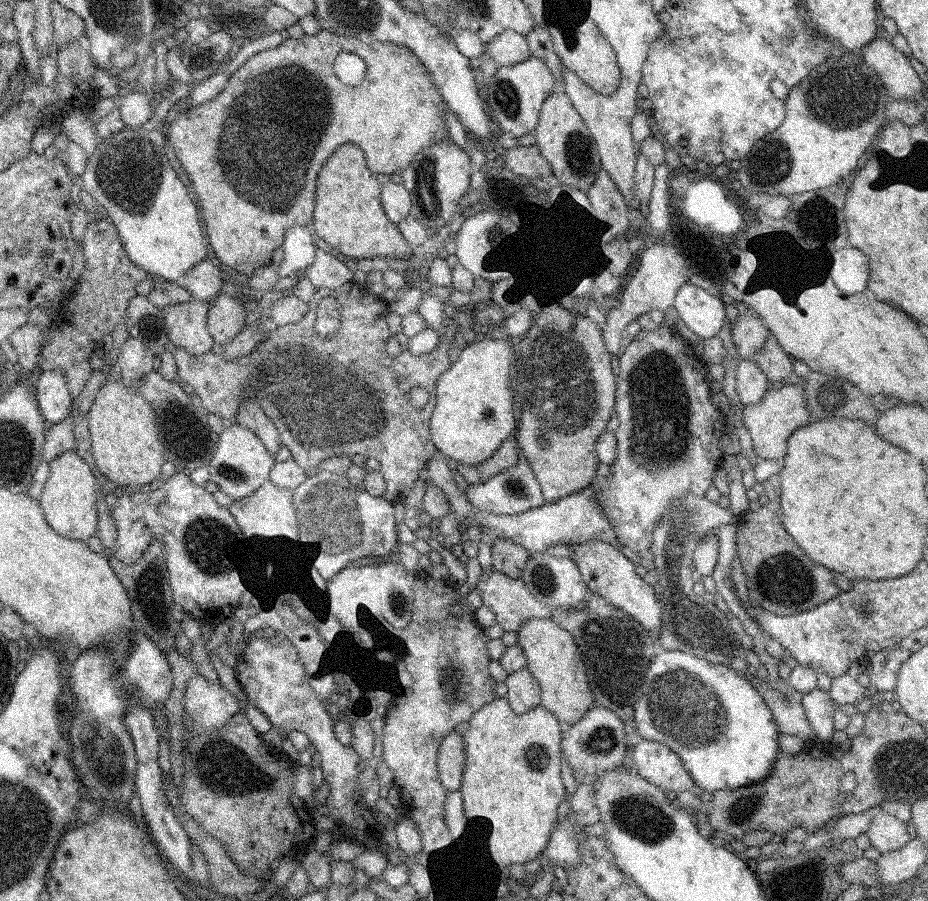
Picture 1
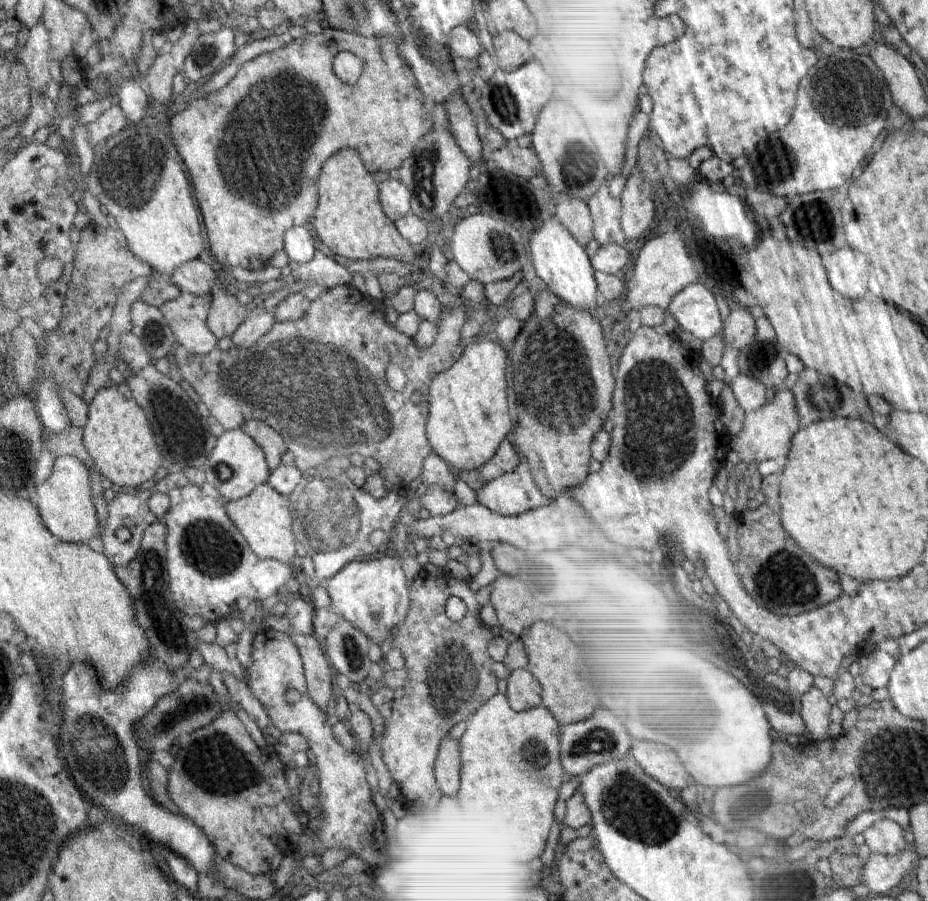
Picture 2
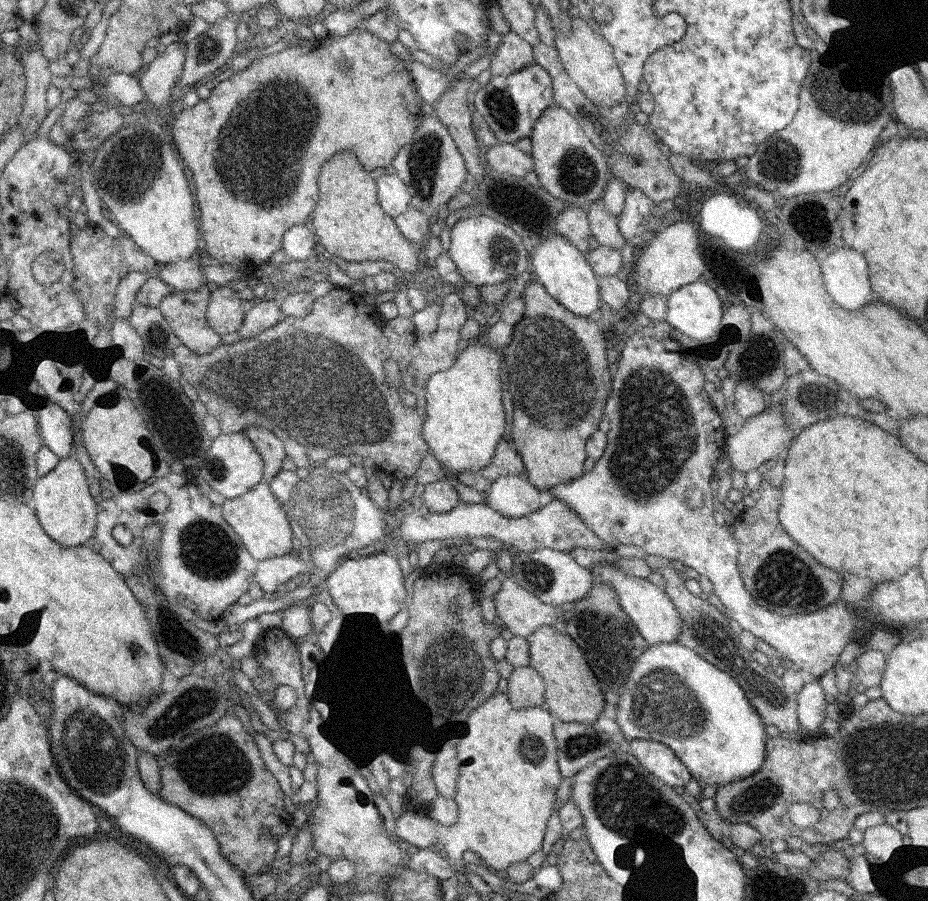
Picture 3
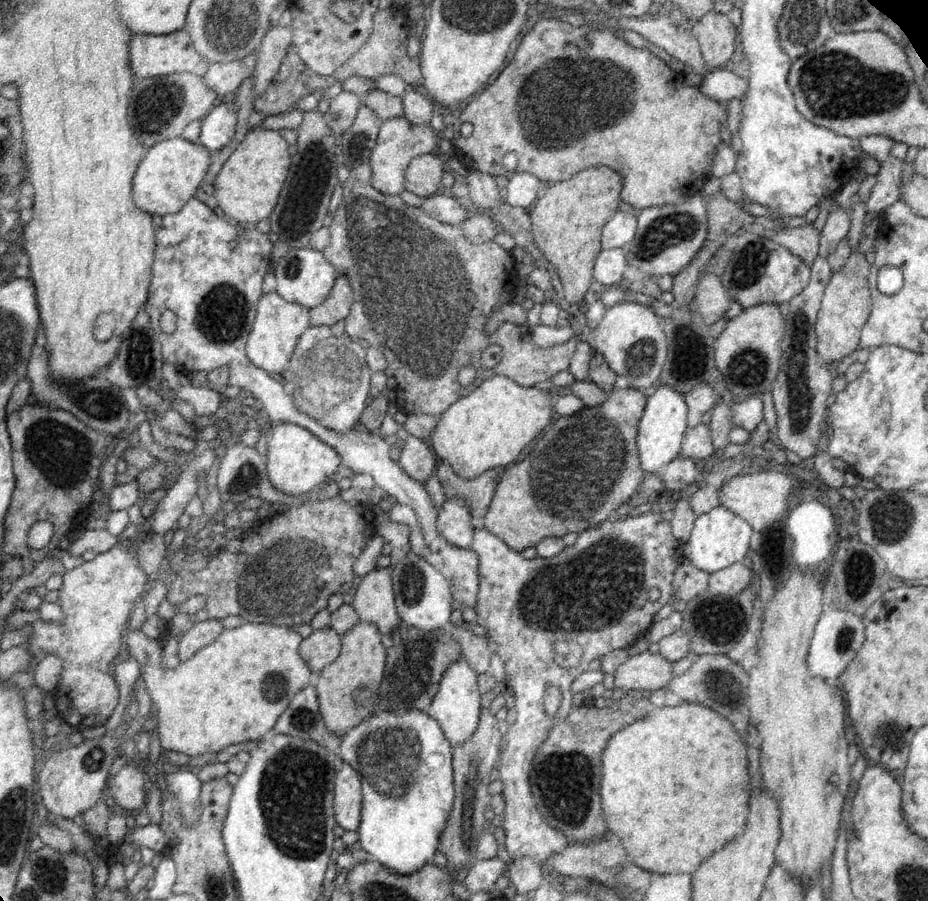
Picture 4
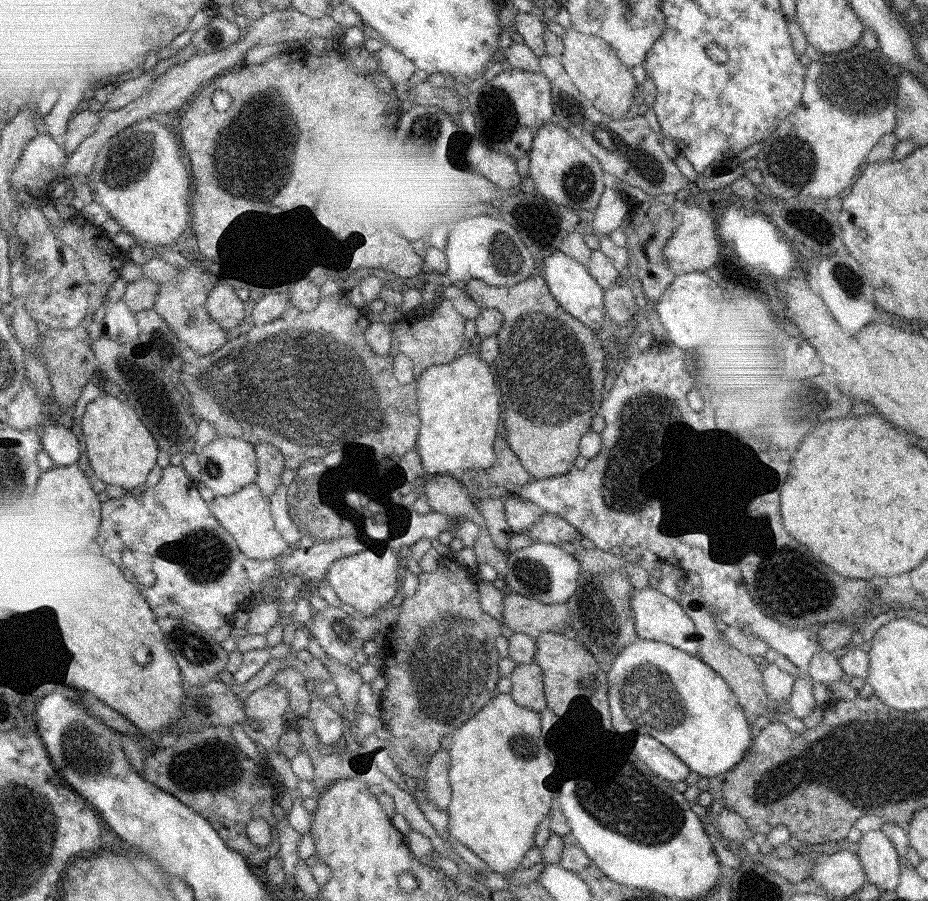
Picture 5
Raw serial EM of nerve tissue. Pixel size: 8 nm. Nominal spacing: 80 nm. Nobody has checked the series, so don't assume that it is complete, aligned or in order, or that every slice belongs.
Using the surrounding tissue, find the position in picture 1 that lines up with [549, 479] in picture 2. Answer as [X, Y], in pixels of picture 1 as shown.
[549, 479]

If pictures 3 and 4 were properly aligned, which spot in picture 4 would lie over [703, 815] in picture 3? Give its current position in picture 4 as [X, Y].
[331, 866]

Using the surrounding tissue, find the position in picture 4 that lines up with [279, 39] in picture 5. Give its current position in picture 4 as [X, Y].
[667, 48]

